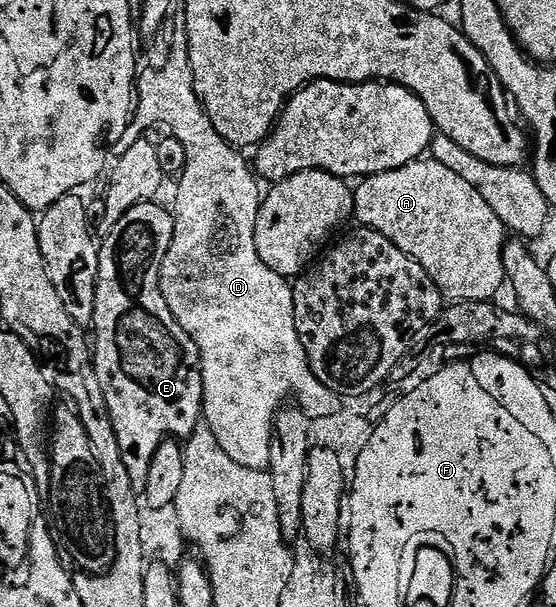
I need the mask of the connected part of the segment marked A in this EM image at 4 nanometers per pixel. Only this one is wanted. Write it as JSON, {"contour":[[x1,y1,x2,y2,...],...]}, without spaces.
{"contour":[[424,157,422,159,415,159,409,165,405,165,401,169,393,169,386,171,380,175,369,175,362,180,363,183,358,188,354,188,353,194,355,196,355,209,353,212,354,218,359,218,364,228,381,233,389,241,393,241,393,245,397,245,397,249,401,249,409,258,414,259,415,262,425,269,425,273,430,277,432,284,436,288,438,286,445,294,448,295,448,300,462,301,464,303,485,303,491,301,497,289,505,282,505,274,503,269,503,247,505,244,505,224,497,217,497,213,489,207,489,201,485,201,485,197,481,197,481,193,463,179,457,173,453,173,452,169,446,168,445,165,439,164,432,157]]}

